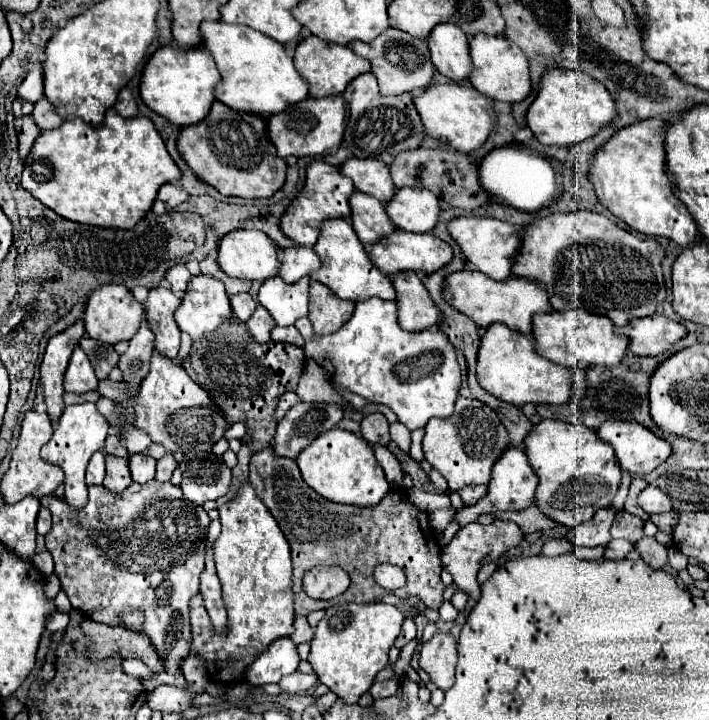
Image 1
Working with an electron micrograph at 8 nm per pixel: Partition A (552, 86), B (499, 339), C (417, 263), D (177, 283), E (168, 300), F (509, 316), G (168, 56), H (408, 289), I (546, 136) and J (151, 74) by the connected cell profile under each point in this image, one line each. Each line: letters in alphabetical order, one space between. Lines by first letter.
A I
B
C
D
E
F
G J
H

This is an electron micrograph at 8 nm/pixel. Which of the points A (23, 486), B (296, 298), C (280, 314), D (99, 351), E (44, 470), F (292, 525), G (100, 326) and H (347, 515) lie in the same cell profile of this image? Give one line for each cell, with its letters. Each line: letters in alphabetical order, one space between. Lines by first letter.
A E
B C
D
F H
G

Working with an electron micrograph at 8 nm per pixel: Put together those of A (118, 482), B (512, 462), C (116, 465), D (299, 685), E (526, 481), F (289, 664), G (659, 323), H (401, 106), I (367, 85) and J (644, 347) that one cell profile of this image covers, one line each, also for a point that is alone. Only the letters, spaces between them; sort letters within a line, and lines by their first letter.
A C
B E
D
F
G J
H I

